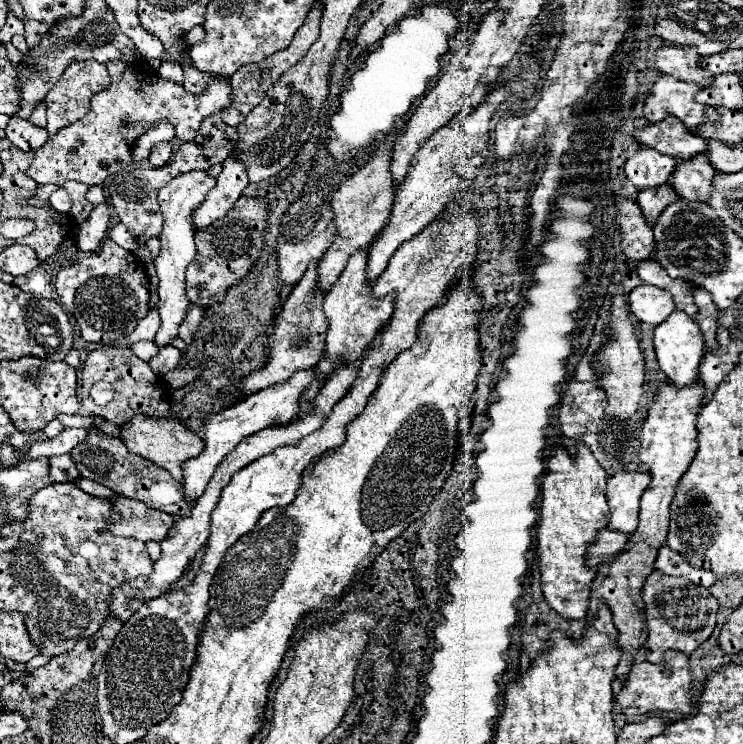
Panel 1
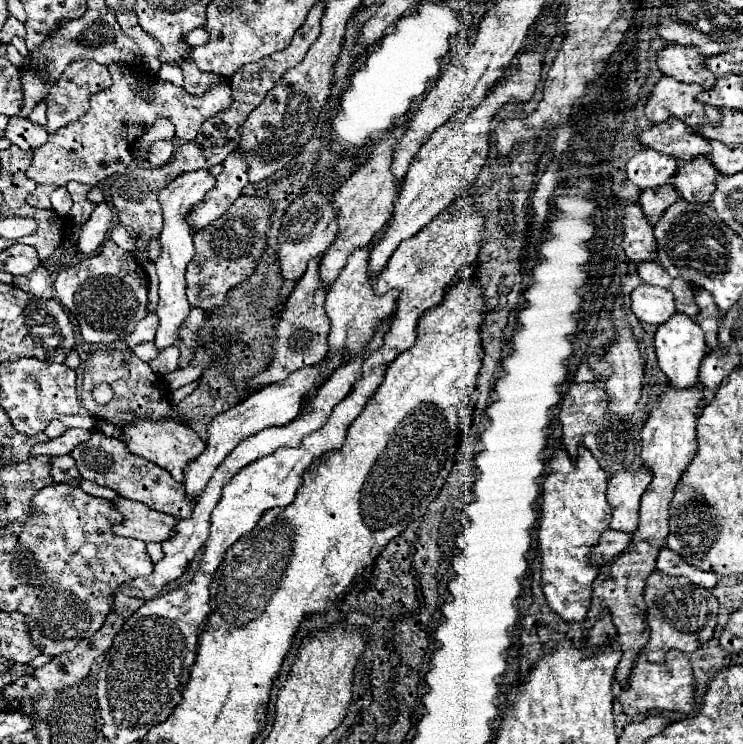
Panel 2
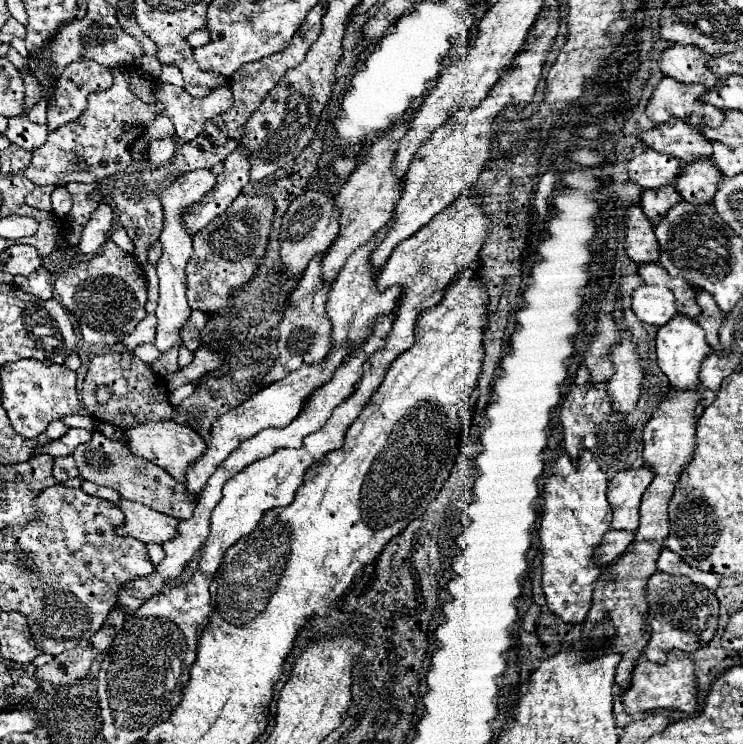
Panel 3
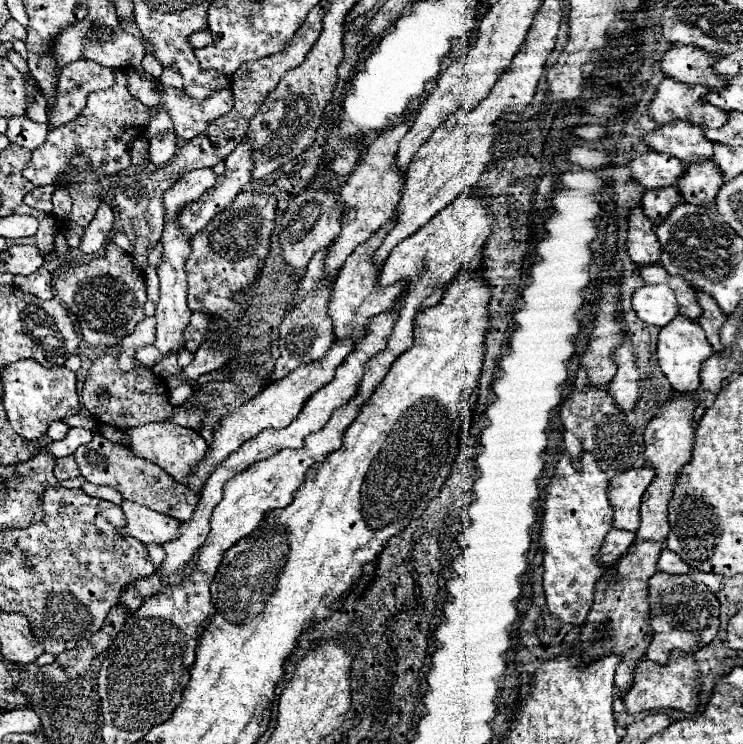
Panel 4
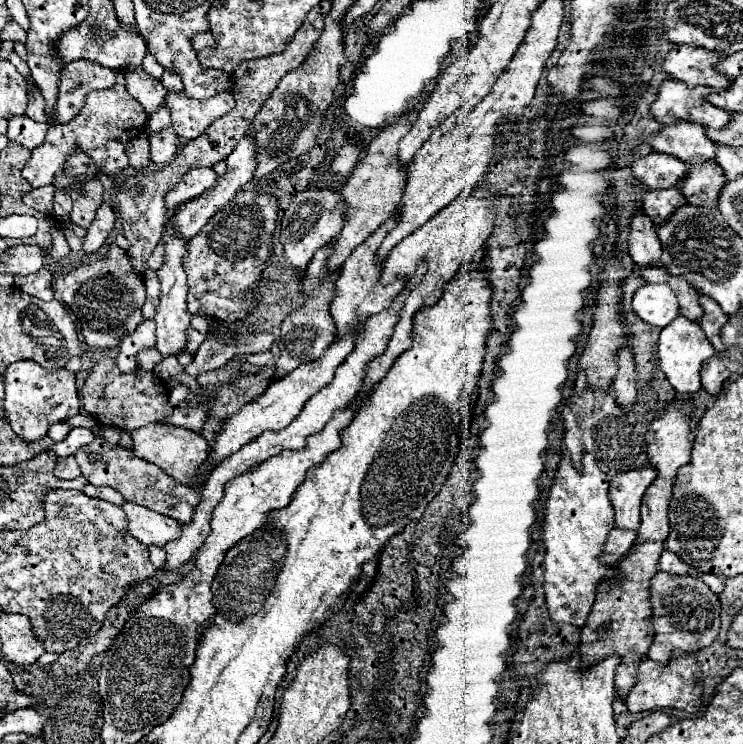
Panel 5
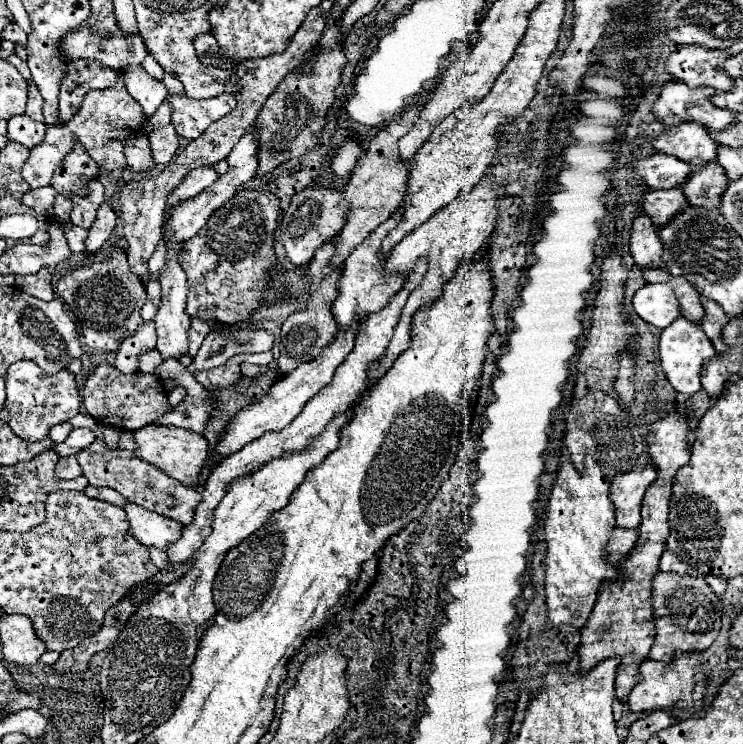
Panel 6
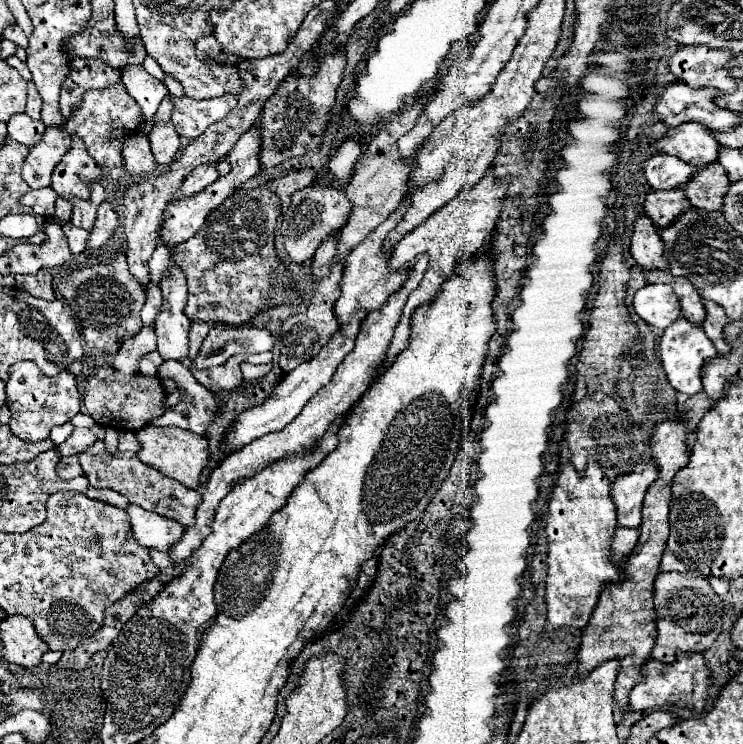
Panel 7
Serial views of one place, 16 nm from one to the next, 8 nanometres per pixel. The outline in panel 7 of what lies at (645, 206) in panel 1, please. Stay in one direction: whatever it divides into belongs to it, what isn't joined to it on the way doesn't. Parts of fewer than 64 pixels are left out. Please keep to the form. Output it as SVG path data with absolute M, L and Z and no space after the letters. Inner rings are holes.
M682 188L676 190L654 190L644 200L646 216L656 224L658 230L674 224L684 212L692 208Z

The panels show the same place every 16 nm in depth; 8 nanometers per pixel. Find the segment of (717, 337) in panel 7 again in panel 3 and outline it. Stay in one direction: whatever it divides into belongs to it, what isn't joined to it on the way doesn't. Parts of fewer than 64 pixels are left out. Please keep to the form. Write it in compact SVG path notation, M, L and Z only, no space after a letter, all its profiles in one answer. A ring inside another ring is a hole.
M698 292L696 294L696 302L702 308L702 314L696 318L696 322L702 326L702 330L706 332L706 340L714 350L720 350L722 344L718 340L718 328L724 322L724 314L718 308L718 304L706 294L706 292Z

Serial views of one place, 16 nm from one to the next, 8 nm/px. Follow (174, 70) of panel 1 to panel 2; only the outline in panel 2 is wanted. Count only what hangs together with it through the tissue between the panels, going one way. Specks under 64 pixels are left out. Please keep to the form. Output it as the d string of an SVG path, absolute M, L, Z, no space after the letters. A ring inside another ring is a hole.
M162 64L162 70L160 70L160 80L182 86L182 72L180 72L180 68L178 68L176 64Z

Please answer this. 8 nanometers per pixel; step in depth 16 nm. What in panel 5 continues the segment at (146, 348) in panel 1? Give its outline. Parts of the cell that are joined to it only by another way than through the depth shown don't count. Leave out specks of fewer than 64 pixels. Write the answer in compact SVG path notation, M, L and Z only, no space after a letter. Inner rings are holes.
M148 348L148 350L142 350L138 354L138 362L140 362L140 368L142 370L148 370L148 372L154 372L154 368L158 366L158 360L160 360L160 352L156 348Z

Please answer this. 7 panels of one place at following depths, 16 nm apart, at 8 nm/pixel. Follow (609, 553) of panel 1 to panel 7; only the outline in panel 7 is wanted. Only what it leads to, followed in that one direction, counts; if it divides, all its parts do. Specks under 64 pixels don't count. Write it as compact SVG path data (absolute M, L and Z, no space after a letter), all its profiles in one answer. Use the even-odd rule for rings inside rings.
M618 528L616 536L612 538L612 552L614 552L614 564L624 564L626 558L632 554L640 538L640 530L632 528Z

